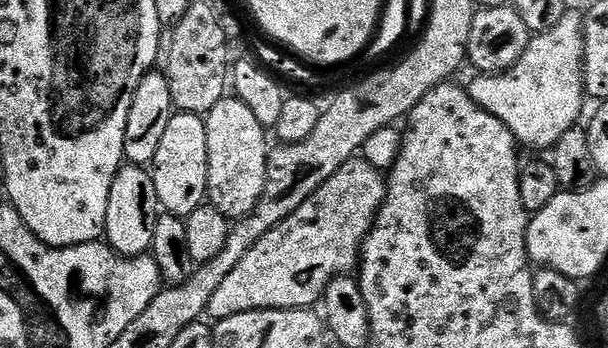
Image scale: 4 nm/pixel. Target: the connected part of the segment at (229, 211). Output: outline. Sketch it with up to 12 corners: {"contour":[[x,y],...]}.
{"contour":[[245,101],[205,118],[207,199],[249,217],[267,184],[268,128]]}

